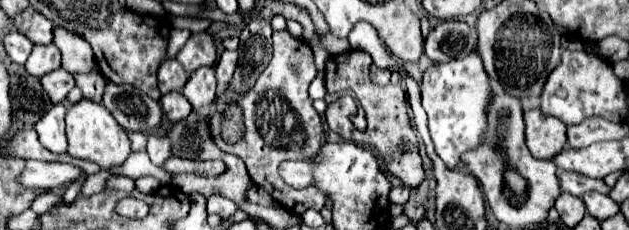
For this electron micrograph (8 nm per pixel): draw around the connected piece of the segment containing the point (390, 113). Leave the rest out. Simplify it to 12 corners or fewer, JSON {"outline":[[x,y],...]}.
{"outline":[[359,49],[327,61],[327,91],[351,91],[367,113],[361,143],[405,185],[425,179],[401,85],[369,79]]}

